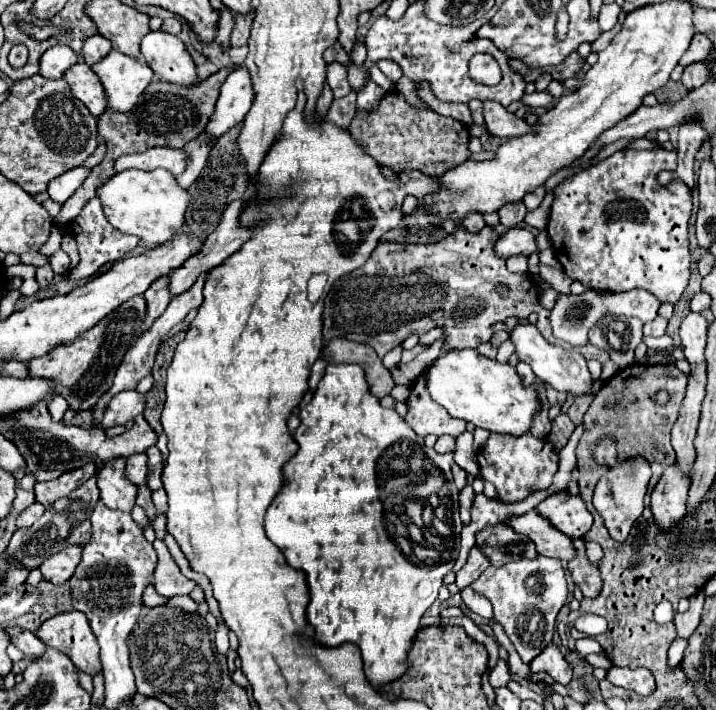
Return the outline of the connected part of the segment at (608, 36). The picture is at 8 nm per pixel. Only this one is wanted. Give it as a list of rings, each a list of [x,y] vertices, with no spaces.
[[[617,24],[613,30],[609,30],[609,32],[603,32],[593,44],[591,44],[591,52],[601,52],[601,50],[605,50],[607,48],[607,44],[613,40],[613,36],[617,34],[621,30],[621,26]]]

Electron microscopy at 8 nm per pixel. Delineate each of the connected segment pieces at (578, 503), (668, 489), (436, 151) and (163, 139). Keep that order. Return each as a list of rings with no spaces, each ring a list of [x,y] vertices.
[[[569,490],[551,494],[537,508],[551,520],[551,524],[555,524],[555,528],[571,538],[583,538],[593,524],[593,516],[585,508],[583,498],[573,496]]]
[[[667,466],[659,484],[651,494],[651,512],[659,532],[673,530],[685,516],[689,478],[679,472],[679,468]]]
[[[387,92],[375,110],[359,112],[351,120],[349,132],[381,166],[389,166],[395,172],[419,170],[425,176],[441,176],[471,156],[467,148],[469,128],[463,122],[445,118],[431,108],[413,108],[401,92]]]
[[[219,70],[207,80],[201,80],[199,84],[193,86],[177,86],[177,84],[167,84],[167,82],[153,82],[147,86],[147,90],[139,96],[135,108],[131,108],[127,114],[125,112],[115,112],[107,110],[105,114],[99,116],[97,126],[99,134],[105,140],[107,154],[103,162],[95,168],[99,178],[109,178],[113,174],[113,164],[119,156],[129,154],[129,152],[143,152],[153,146],[165,146],[165,148],[183,148],[187,142],[197,138],[215,108],[215,102],[219,98],[219,88],[223,80],[227,78],[229,70]]]

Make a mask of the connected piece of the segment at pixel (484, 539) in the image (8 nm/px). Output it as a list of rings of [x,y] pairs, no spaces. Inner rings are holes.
[[[507,524],[487,526],[475,534],[475,546],[489,558],[493,566],[503,566],[521,558],[535,558],[535,546],[525,536],[515,534]]]

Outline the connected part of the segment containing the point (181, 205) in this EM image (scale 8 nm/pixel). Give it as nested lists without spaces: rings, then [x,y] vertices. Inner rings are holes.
[[[123,170],[111,176],[99,190],[99,200],[111,226],[125,234],[137,236],[147,246],[159,246],[169,242],[185,222],[189,206],[189,194],[183,190],[175,176],[167,170]]]

